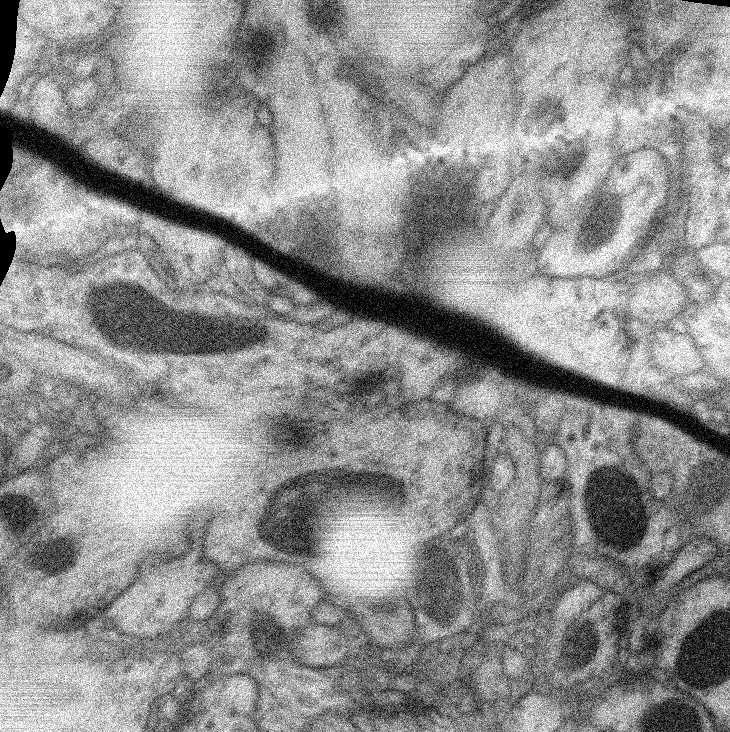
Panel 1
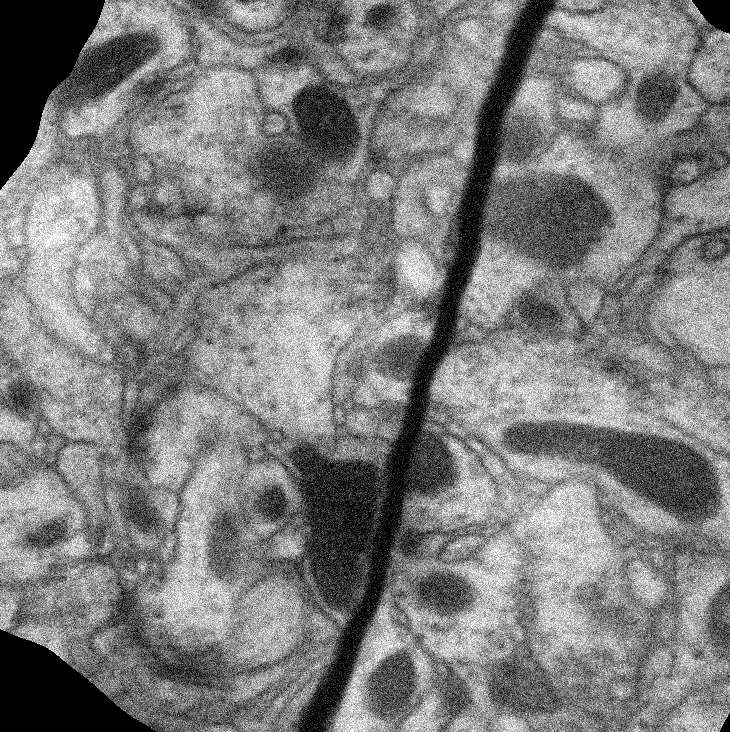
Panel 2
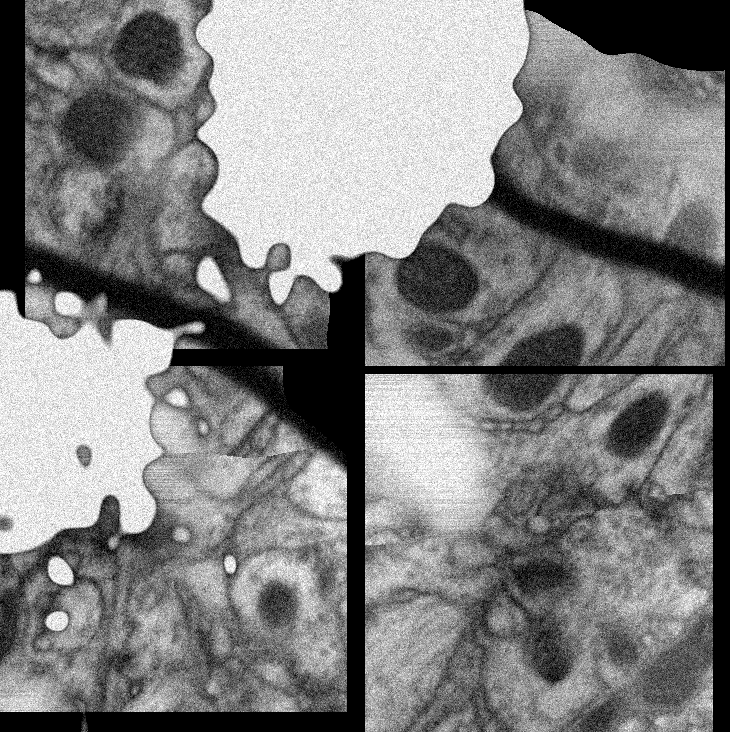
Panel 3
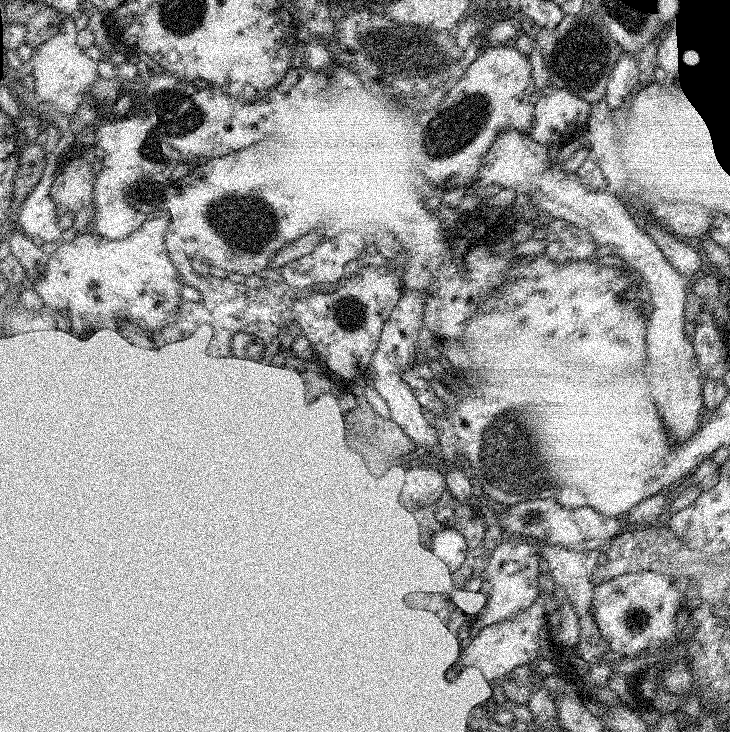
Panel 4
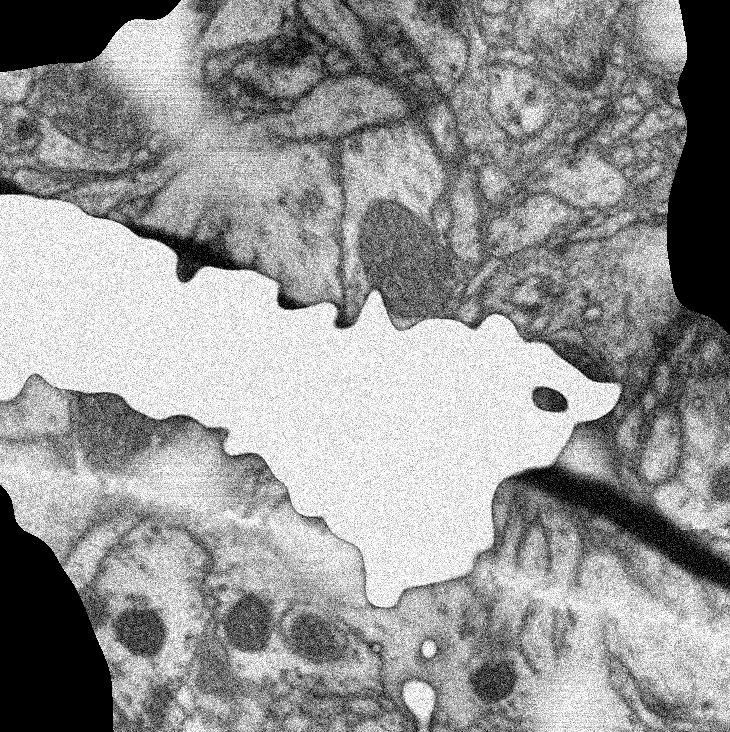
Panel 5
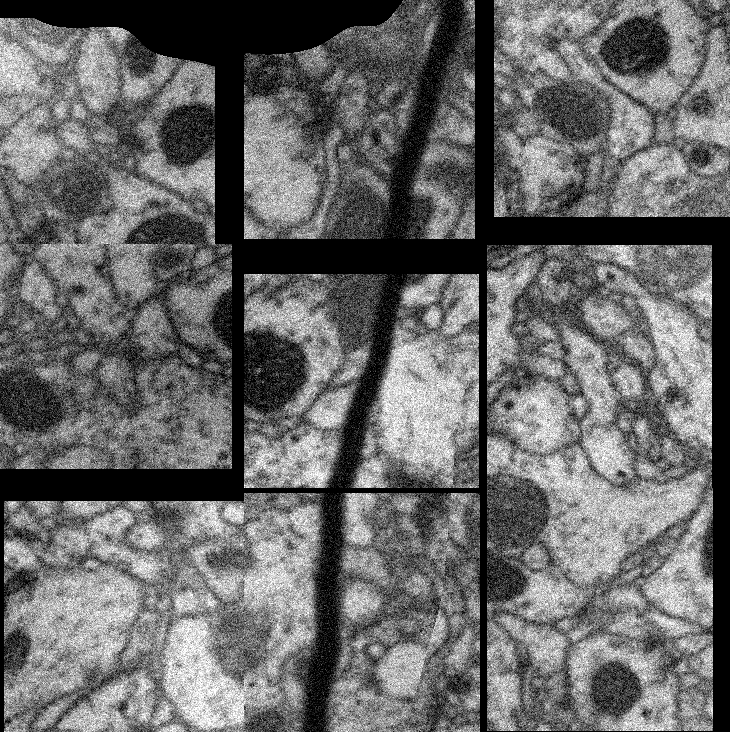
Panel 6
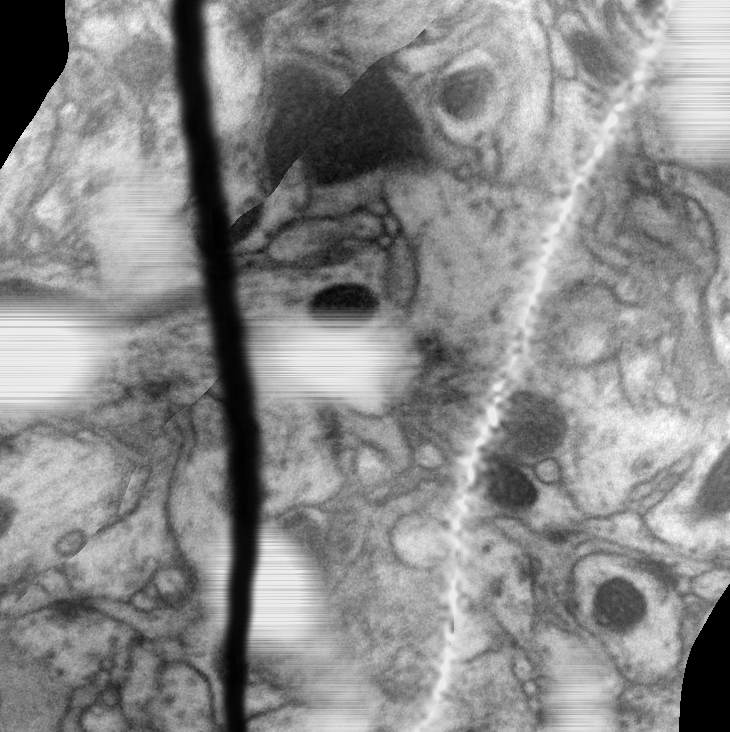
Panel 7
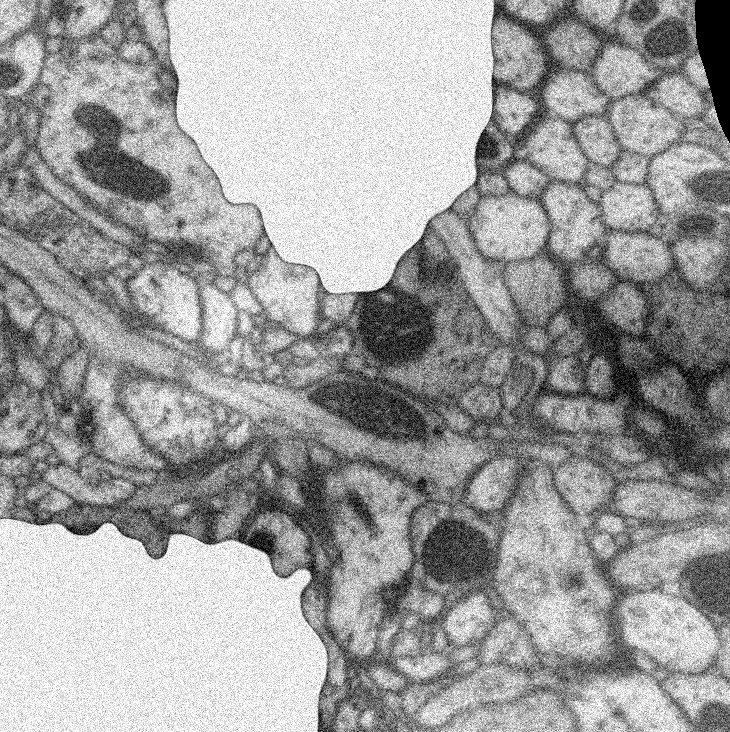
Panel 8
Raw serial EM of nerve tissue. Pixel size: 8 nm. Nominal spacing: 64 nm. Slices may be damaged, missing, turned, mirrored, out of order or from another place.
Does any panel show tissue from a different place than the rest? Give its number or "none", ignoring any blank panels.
8

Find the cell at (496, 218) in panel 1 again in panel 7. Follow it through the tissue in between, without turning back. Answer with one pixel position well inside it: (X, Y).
(472, 96)

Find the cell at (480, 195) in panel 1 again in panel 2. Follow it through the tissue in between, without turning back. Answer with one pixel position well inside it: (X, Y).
(287, 543)

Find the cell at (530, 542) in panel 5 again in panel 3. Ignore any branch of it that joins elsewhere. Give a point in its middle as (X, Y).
(470, 553)

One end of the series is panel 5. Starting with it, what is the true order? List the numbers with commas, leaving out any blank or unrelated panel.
5, 4, 3, 6, 7, 2, 1

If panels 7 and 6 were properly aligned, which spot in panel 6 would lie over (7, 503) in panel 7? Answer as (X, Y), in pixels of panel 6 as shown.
(21, 638)

